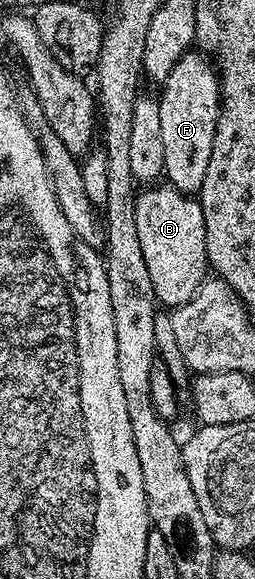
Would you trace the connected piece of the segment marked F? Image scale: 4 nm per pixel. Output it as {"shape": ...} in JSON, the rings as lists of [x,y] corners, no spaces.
{"shape":[[[192,49],[173,65],[173,73],[161,84],[157,98],[161,109],[161,137],[165,144],[166,182],[183,194],[194,196],[205,181],[209,153],[219,116],[219,72],[208,56]]]}

